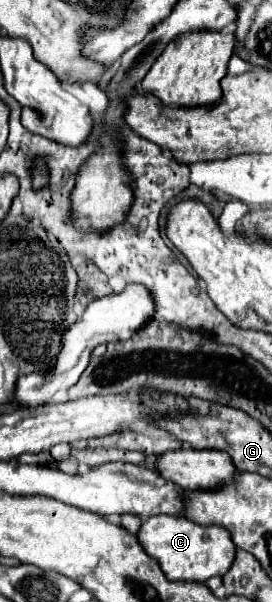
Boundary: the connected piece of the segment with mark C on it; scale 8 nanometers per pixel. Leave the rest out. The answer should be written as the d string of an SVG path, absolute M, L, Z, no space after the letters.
M159 514L143 520L137 532L137 540L141 548L159 562L163 574L169 580L205 582L211 576L223 576L235 560L233 540L223 526L201 526L189 522L183 516Z

